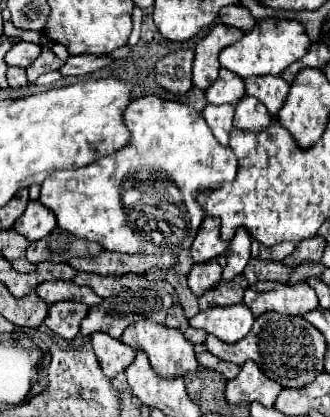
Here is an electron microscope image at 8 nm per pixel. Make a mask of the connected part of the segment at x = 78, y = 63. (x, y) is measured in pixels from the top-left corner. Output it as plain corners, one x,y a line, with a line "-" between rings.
72,55
60,67
60,73
62,75
86,75
86,73
92,73
100,67
110,65
110,63
112,63
112,59
102,57
102,55

